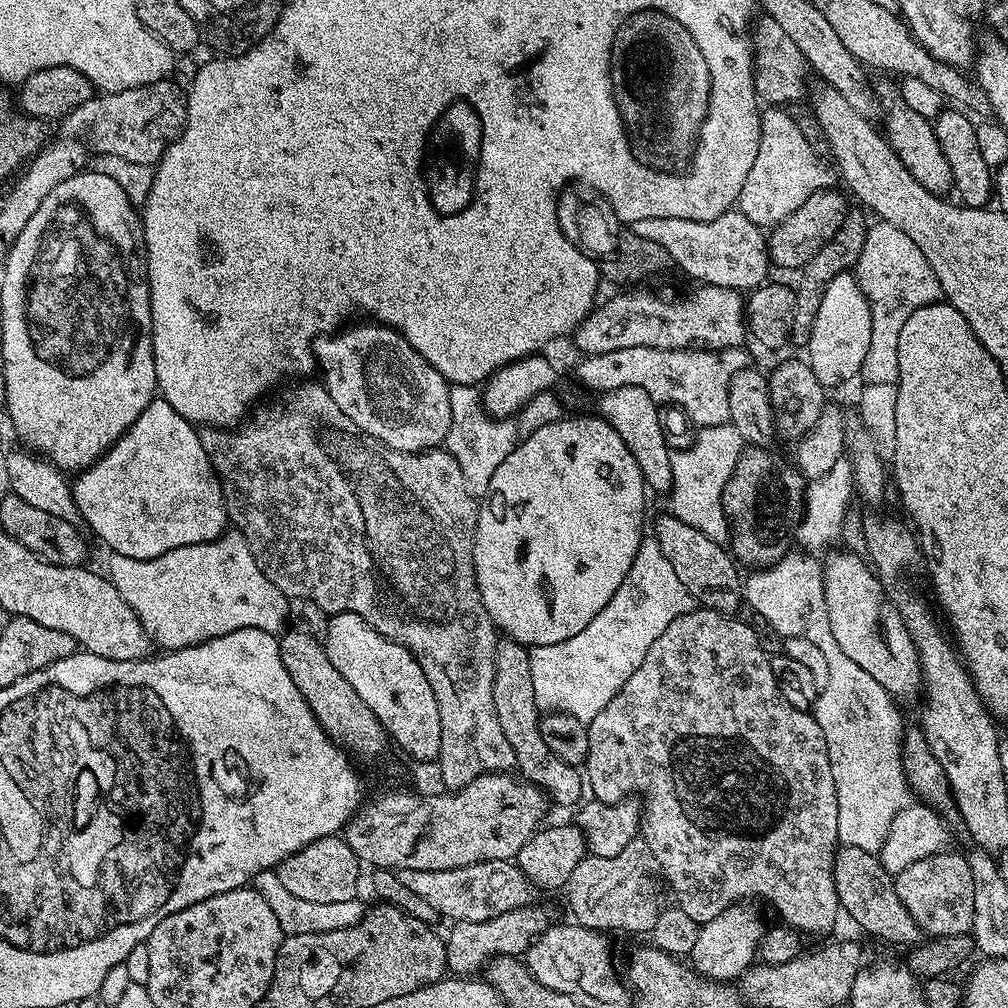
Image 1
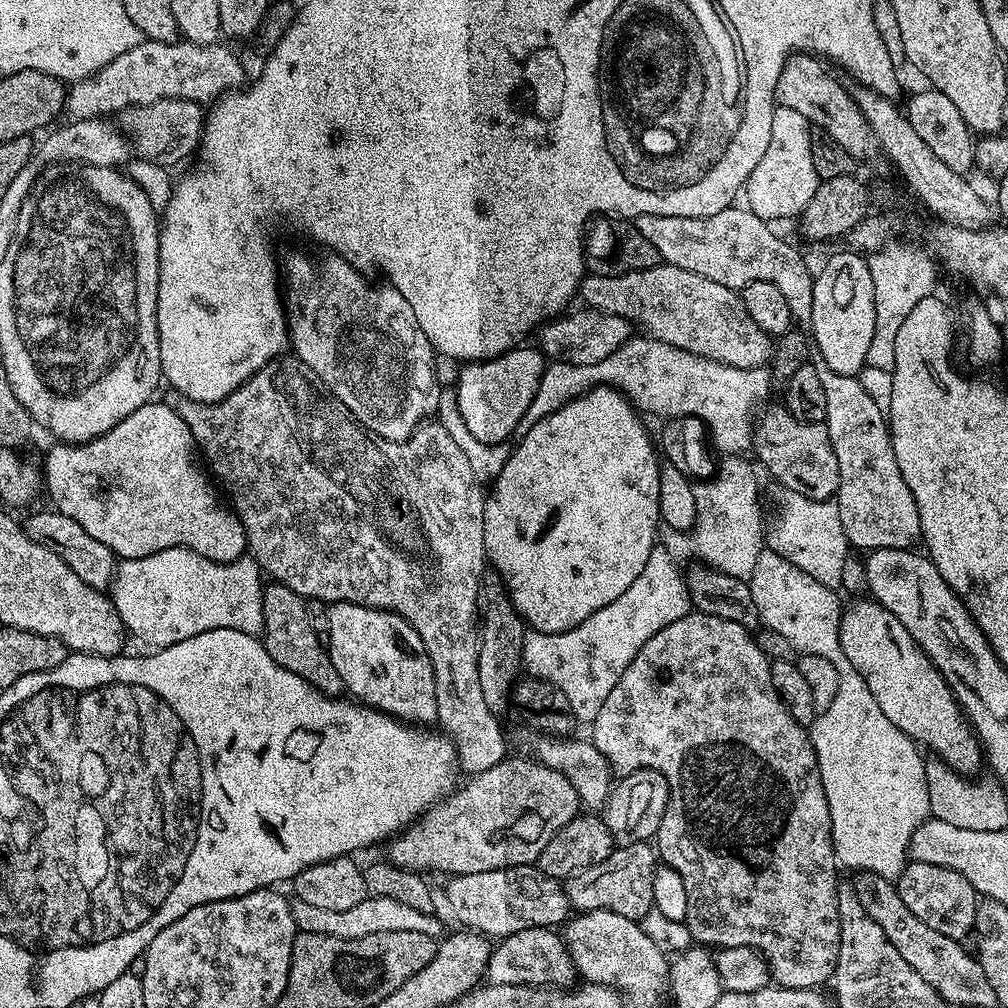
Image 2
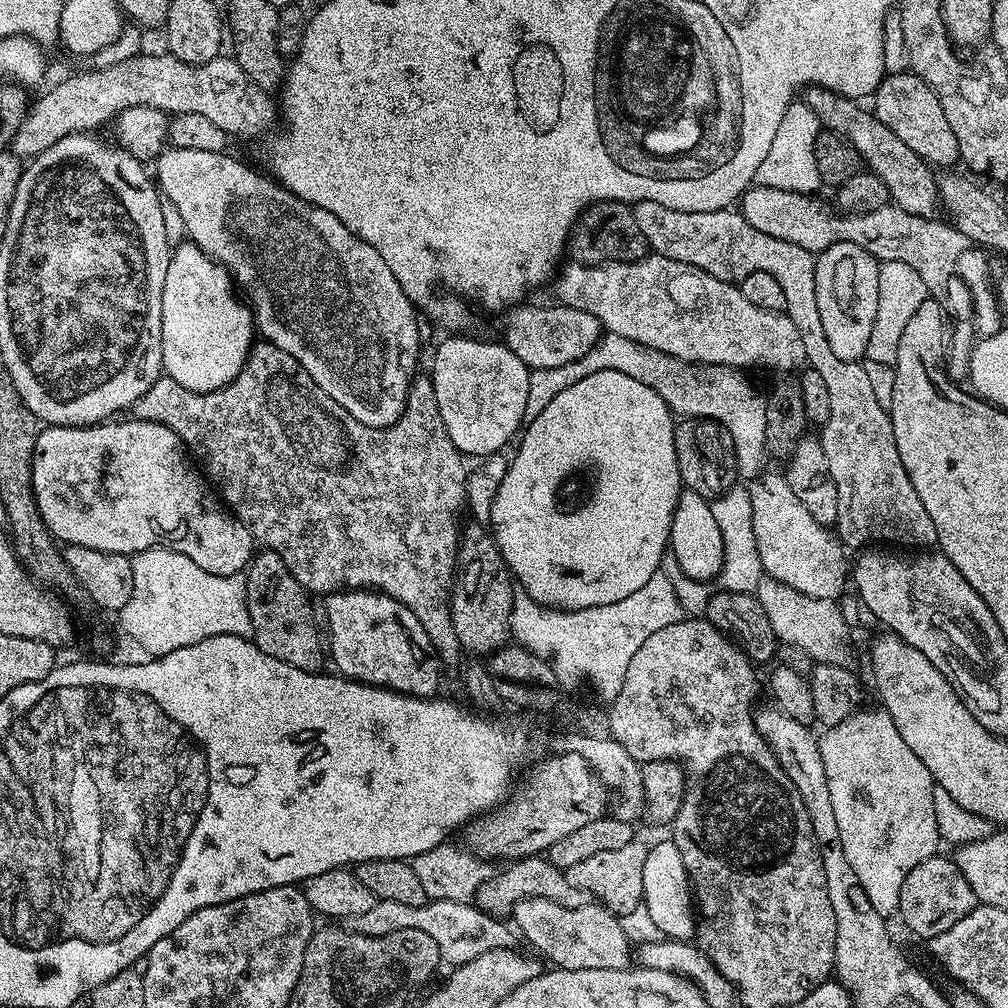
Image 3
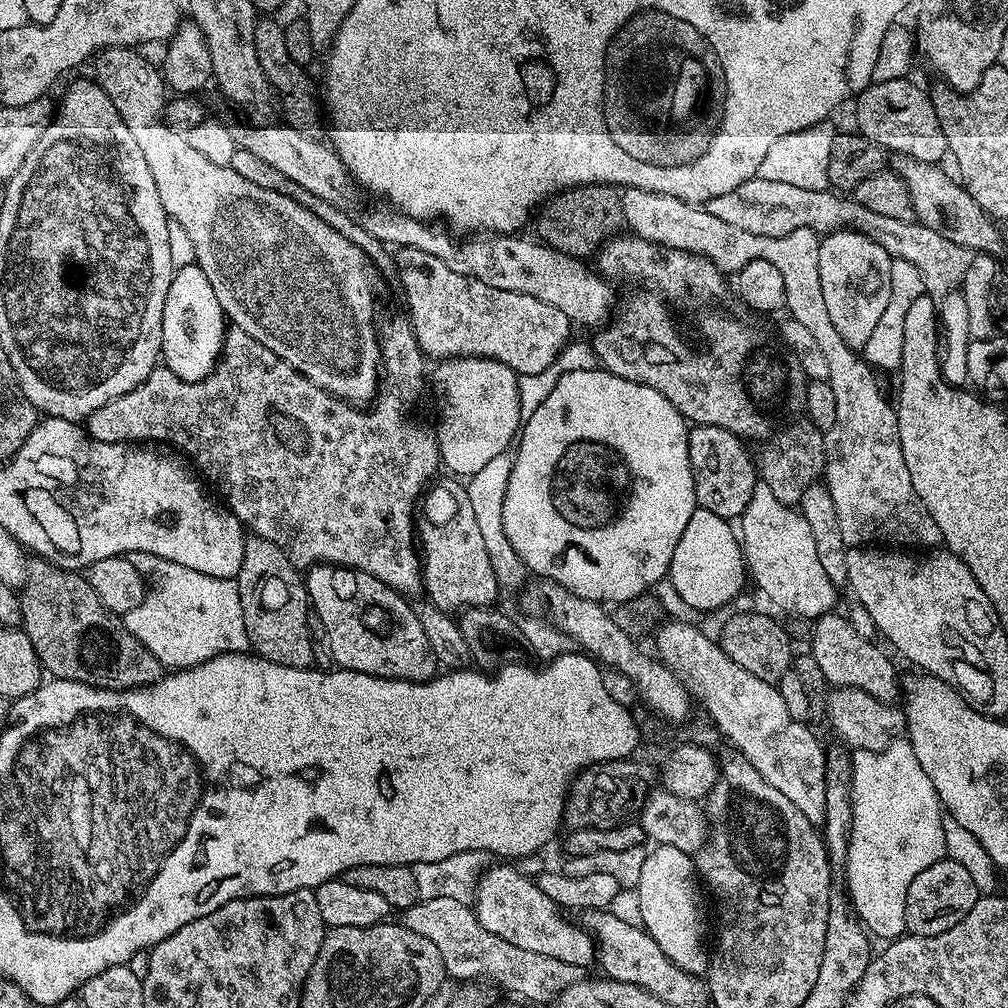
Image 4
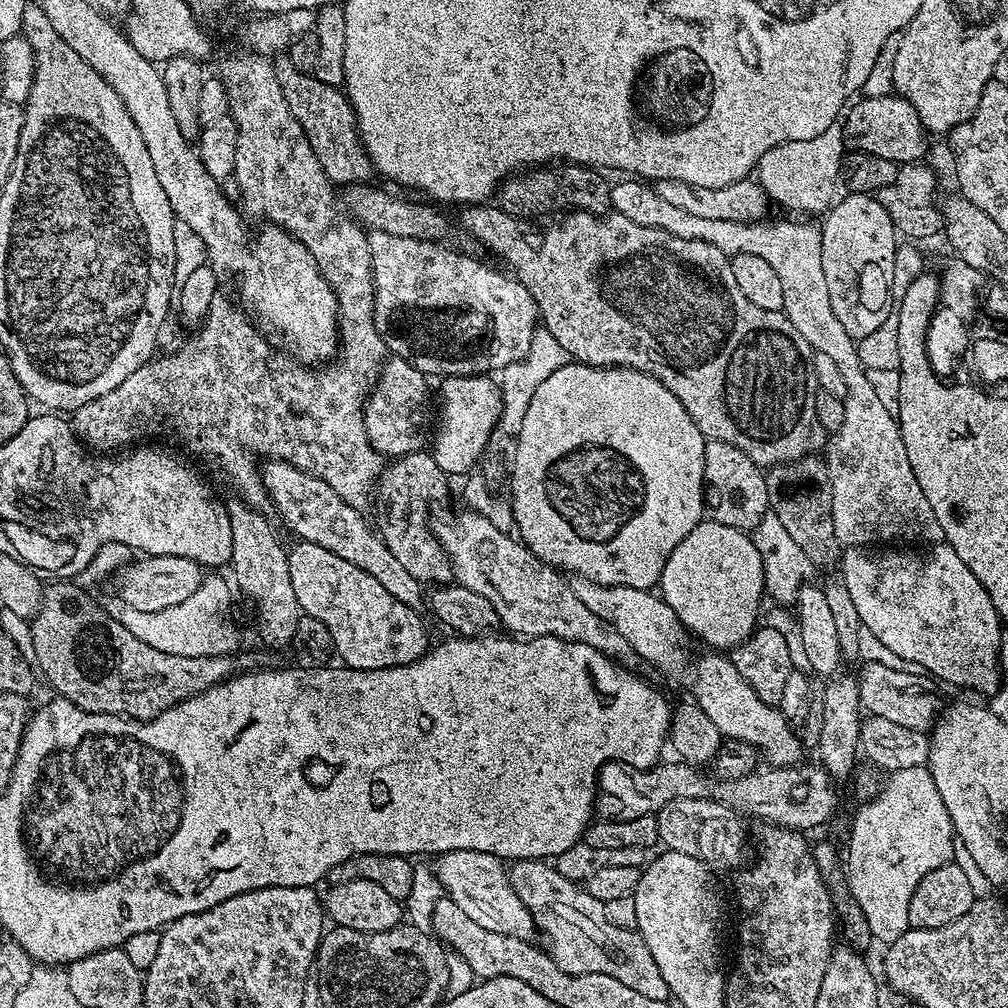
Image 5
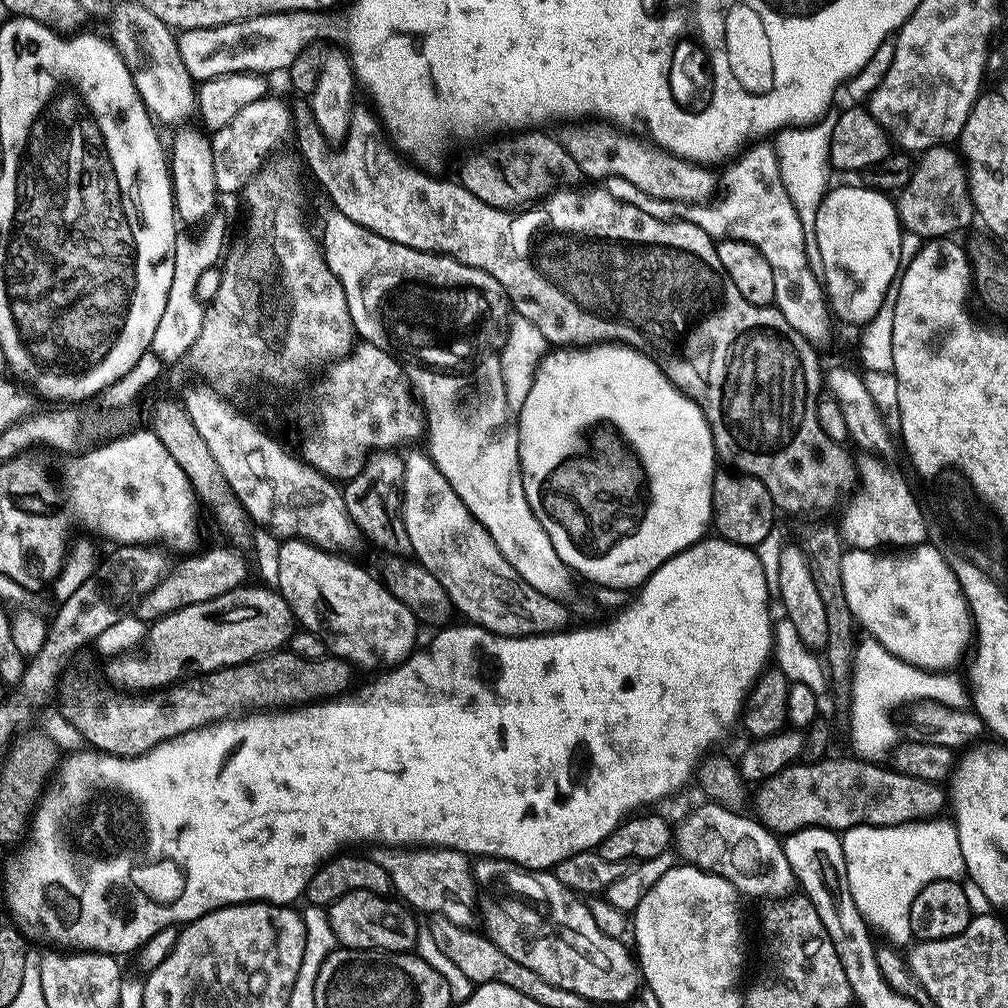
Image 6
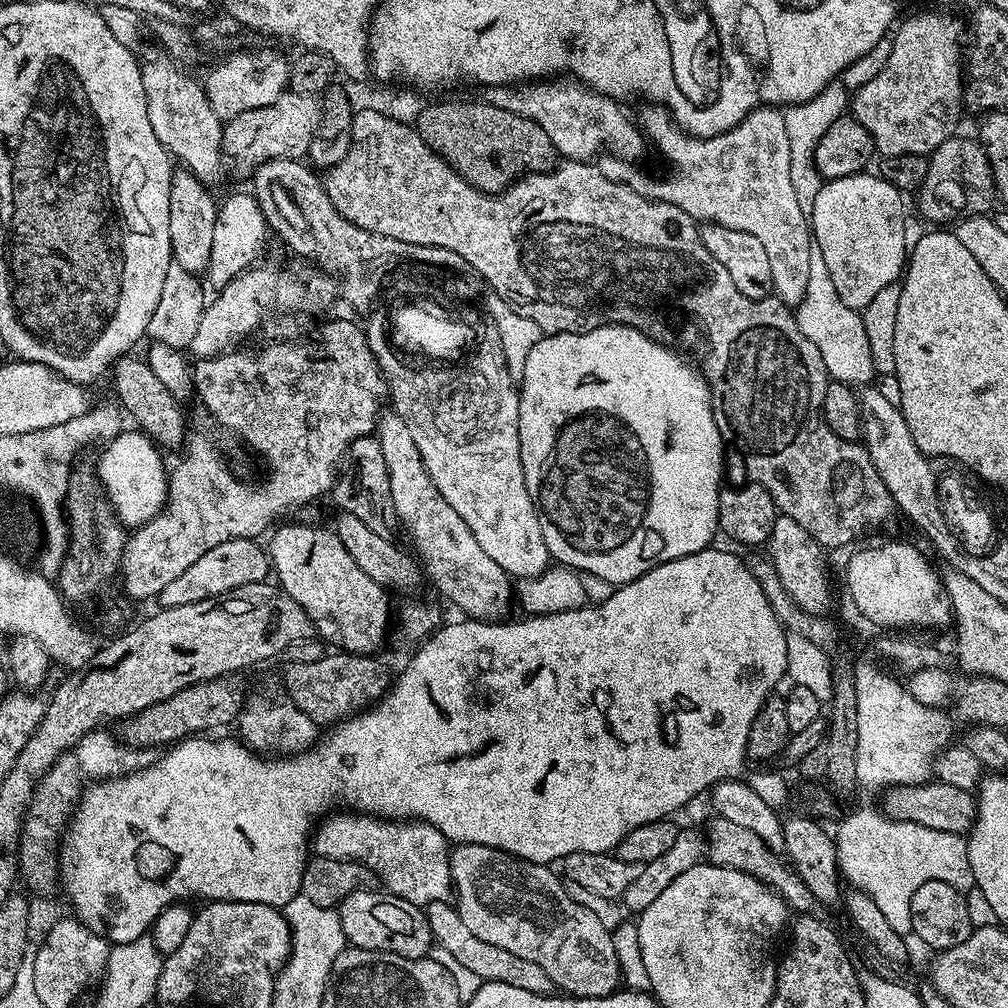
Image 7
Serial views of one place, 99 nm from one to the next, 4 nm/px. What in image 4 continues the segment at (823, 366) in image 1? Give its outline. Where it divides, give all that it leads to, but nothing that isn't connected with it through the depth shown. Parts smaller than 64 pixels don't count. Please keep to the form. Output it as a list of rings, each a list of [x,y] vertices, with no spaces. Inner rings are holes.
[[[851,230],[829,232],[821,239],[820,249],[818,250],[818,278],[822,278],[822,298],[826,301],[826,311],[830,314],[830,322],[837,328],[838,334],[842,334],[842,342],[846,342],[846,346],[863,350],[870,334],[874,334],[874,326],[878,326],[878,321],[882,318],[883,312],[886,311],[886,302],[890,302],[890,266],[892,261],[892,256],[886,250],[860,232]]]

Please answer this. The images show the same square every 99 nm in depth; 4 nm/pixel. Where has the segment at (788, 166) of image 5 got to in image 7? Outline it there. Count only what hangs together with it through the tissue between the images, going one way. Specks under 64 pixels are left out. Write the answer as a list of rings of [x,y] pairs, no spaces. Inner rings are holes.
[[[838,78],[832,80],[820,91],[801,104],[789,104],[783,109],[786,138],[790,138],[790,182],[794,182],[794,194],[798,198],[798,206],[802,206],[805,214],[811,213],[814,198],[818,198],[818,190],[822,178],[816,169],[814,154],[822,134],[830,130],[835,120],[840,119],[849,111],[850,92]]]

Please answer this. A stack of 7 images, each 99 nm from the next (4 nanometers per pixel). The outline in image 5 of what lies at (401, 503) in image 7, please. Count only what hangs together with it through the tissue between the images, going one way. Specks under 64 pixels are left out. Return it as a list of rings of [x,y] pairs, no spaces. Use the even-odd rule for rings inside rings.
[[[464,510],[457,520],[452,520],[449,524],[435,525],[434,531],[436,539],[444,547],[444,553],[448,555],[448,561],[452,563],[455,581],[474,590],[474,594],[482,594],[482,598],[486,598],[490,606],[494,606],[500,624],[508,627],[509,633],[520,638],[553,636],[559,640],[582,642],[586,646],[594,646],[594,650],[606,654],[617,664],[629,670],[637,667],[635,664],[638,664],[638,657],[636,651],[630,646],[630,642],[626,642],[626,638],[622,638],[622,634],[618,634],[614,626],[602,622],[598,614],[593,614],[588,607],[583,605],[582,598],[578,598],[571,585],[560,578],[561,573],[557,569],[543,564],[530,549],[524,547],[519,539],[498,530],[485,516],[479,516],[477,512],[471,510]]]

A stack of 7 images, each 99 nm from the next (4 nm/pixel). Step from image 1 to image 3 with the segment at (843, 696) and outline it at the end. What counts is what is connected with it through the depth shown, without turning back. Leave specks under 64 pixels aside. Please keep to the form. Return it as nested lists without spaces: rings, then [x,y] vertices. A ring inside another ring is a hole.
[[[771,578],[761,580],[754,595],[758,602],[762,602],[762,610],[766,610],[766,618],[770,618],[770,626],[774,626],[774,634],[779,643],[802,646],[802,650],[806,650],[806,654],[810,654],[814,662],[842,665],[849,663],[850,626],[843,621],[842,610],[836,600],[808,597]],[[865,707],[863,710],[853,712],[838,726],[827,729],[823,733],[825,736],[819,737],[818,743],[822,766],[826,768],[826,783],[830,786],[830,803],[834,806],[834,815],[838,821],[838,834],[842,834],[842,850],[846,850],[846,859],[850,861],[854,874],[858,874],[858,882],[862,882],[862,890],[866,890],[866,898],[870,898],[870,906],[874,906],[874,910],[878,910],[880,916],[892,918],[897,915],[900,906],[900,891],[902,882],[906,882],[906,874],[910,874],[910,870],[914,870],[918,862],[926,862],[926,858],[937,855],[939,848],[936,847],[941,847],[942,841],[938,834],[938,822],[934,822],[934,794],[932,793],[934,785],[930,770],[926,770],[926,766],[922,766],[922,758],[918,758],[918,754],[914,754],[914,750],[906,746],[902,734],[898,734],[898,726],[894,726],[894,718],[890,718],[890,714],[884,711],[883,707],[875,707],[868,709]]]

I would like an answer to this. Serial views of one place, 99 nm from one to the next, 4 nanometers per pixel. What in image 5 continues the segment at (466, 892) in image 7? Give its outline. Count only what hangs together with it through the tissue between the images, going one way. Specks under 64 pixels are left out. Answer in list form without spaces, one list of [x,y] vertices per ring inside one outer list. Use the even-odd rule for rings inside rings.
[[[534,860],[515,861],[510,868],[510,879],[522,906],[532,915],[537,933],[544,935],[547,954],[566,974],[608,974],[638,990],[643,997],[669,999],[666,982],[662,982],[662,974],[658,974],[658,966],[639,932],[614,926],[606,918],[604,903],[590,898],[579,883],[562,878],[551,863]]]

